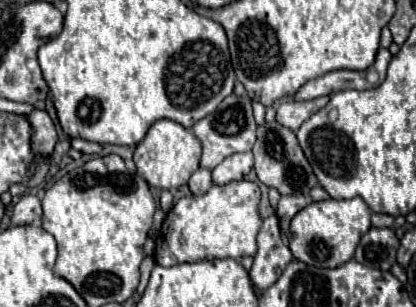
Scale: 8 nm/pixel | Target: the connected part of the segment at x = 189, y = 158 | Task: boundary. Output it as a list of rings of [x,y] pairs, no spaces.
[[[158,120],[152,124],[152,128],[148,130],[148,134],[144,136],[144,140],[136,146],[134,150],[134,164],[138,174],[154,188],[162,188],[162,190],[172,190],[178,188],[182,184],[186,184],[192,176],[194,170],[198,170],[198,162],[200,162],[200,140],[182,124],[174,122],[174,120]]]

